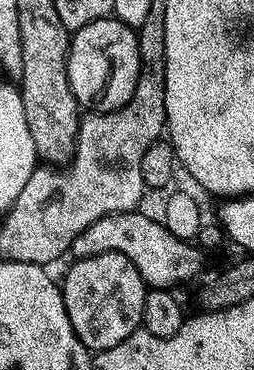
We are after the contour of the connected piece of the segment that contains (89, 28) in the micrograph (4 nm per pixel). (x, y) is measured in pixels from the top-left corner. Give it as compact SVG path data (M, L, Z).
M116 17L91 21L72 32L67 57L67 79L78 104L93 113L118 111L135 93L143 74L137 31Z

